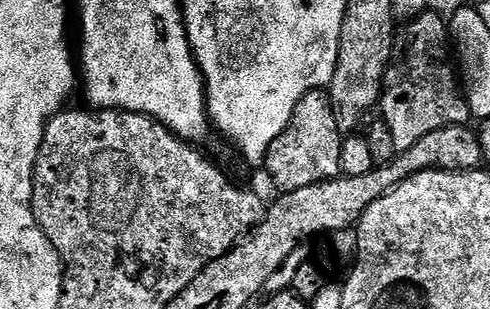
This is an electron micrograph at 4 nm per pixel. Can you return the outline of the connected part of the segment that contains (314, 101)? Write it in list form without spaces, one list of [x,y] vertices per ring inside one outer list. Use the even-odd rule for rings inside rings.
[[[325,90],[308,92],[295,106],[295,114],[291,114],[291,122],[271,142],[269,152],[265,155],[264,171],[269,171],[278,193],[300,190],[303,186],[311,186],[315,182],[334,180],[341,175],[339,154],[343,133],[339,130],[335,110],[330,93]]]

